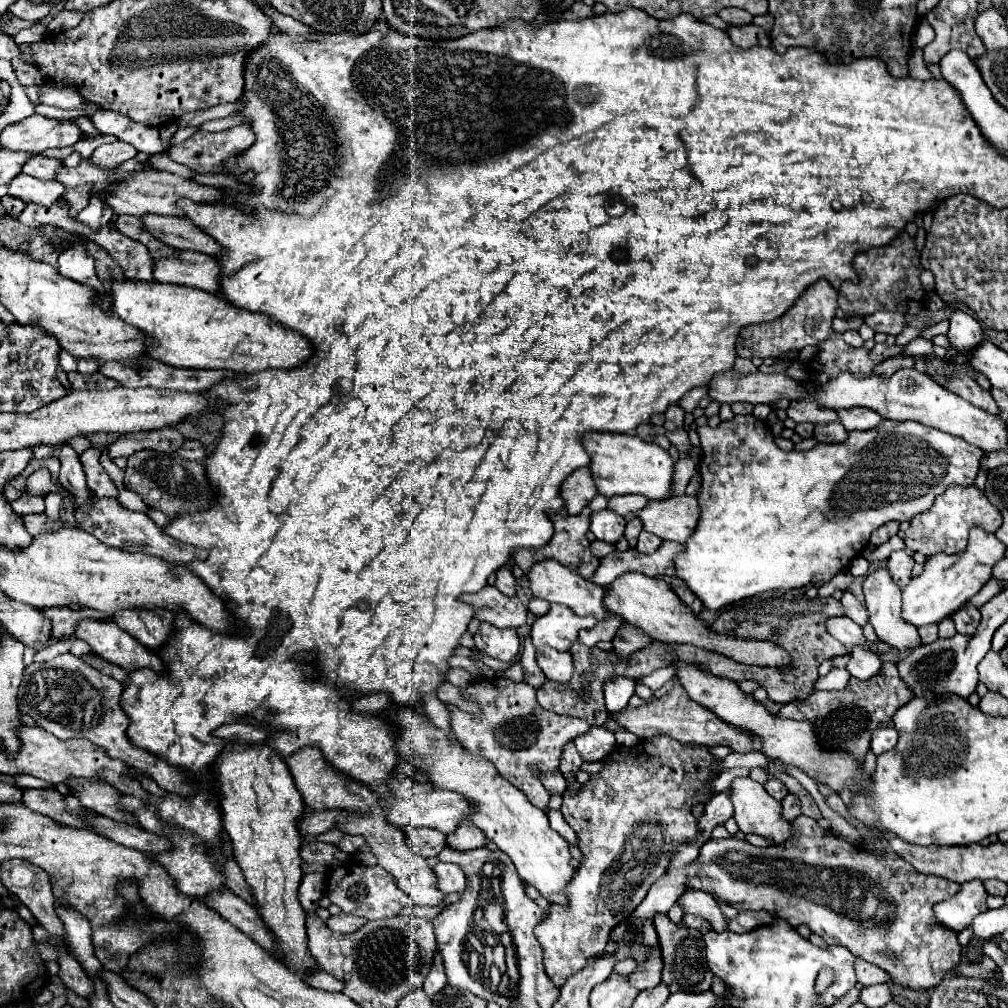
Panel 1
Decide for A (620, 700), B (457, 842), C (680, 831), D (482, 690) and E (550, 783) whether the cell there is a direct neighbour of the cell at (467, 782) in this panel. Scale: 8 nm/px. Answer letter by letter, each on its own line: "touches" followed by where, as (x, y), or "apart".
A: apart
B: touches (479, 829)
C: touches (566, 892)
D: touches (498, 773)
E: apart

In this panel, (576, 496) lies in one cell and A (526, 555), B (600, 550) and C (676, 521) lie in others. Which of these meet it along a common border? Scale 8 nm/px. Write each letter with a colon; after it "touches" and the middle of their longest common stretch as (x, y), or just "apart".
A: touches (574, 514)
B: apart
C: apart

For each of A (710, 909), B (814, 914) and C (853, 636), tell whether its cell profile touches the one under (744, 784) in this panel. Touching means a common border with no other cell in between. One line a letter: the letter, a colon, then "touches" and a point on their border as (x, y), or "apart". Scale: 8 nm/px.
A: apart
B: touches (786, 840)
C: apart

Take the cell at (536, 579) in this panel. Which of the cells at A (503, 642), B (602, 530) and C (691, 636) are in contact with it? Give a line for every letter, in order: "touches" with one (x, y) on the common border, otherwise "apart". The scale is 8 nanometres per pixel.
A: apart
B: apart
C: touches (603, 603)

